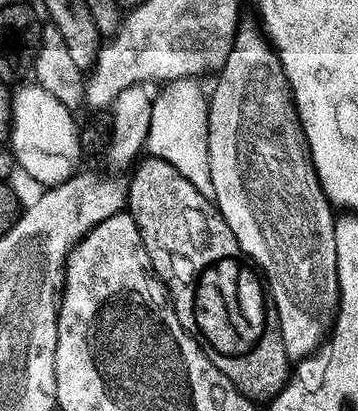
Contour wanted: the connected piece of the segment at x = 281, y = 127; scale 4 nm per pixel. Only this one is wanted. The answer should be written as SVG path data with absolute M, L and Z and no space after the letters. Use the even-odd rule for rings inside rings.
M238 29L231 52L216 78L217 87L207 98L210 170L217 193L215 205L223 212L225 222L239 240L243 252L255 263L271 291L271 300L277 306L283 344L290 359L308 358L326 341L337 312L339 284L335 210L325 195L305 145L305 135L301 133L297 107L293 104L281 61L260 29Z

